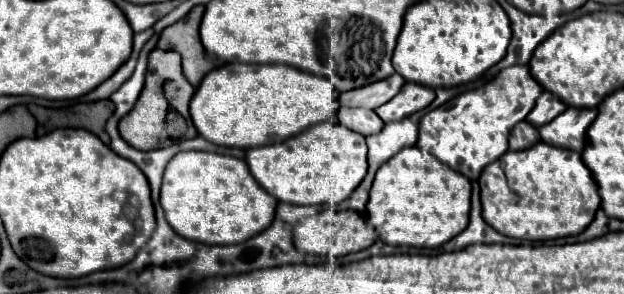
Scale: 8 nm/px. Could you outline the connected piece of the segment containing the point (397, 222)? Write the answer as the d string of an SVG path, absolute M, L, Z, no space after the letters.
M417 146L409 150L401 150L377 170L377 178L373 182L371 198L367 204L369 220L379 230L379 238L391 246L413 246L413 248L437 248L449 242L453 236L463 232L469 224L471 210L471 182L457 170L441 164L435 156L423 154Z

